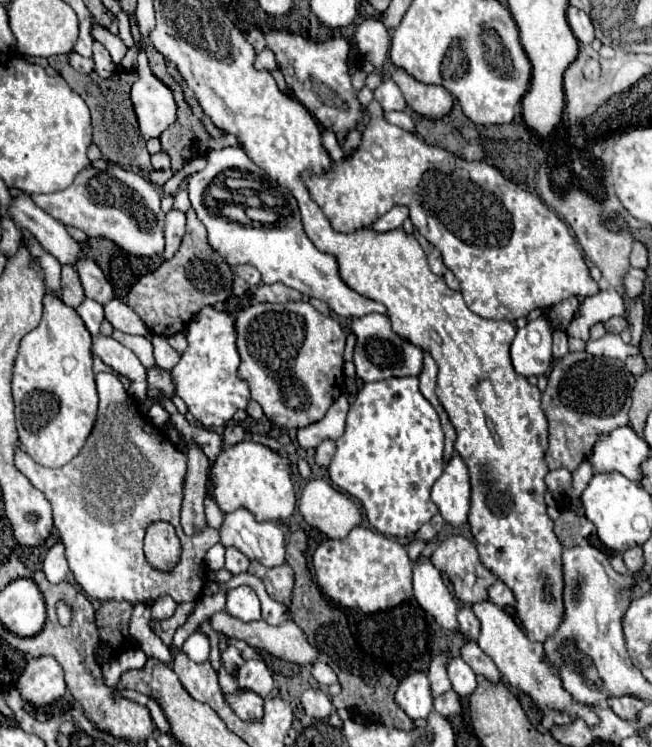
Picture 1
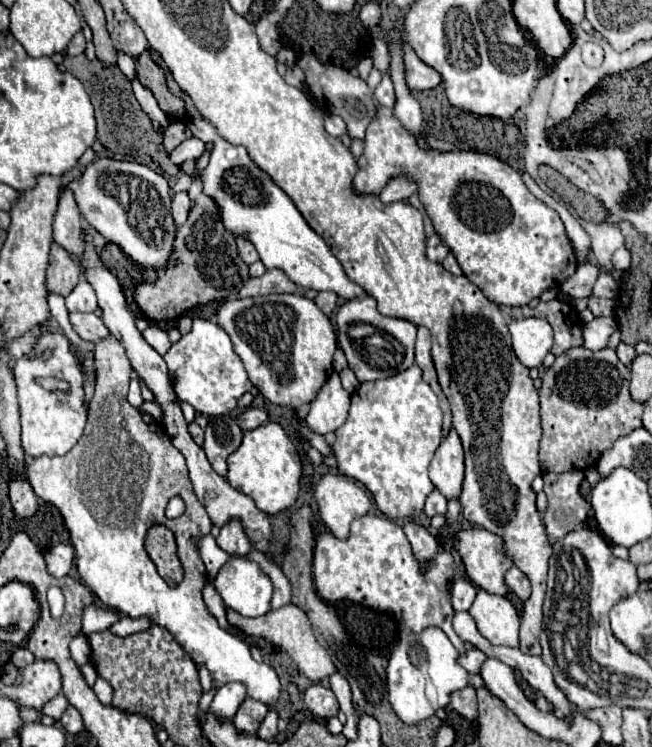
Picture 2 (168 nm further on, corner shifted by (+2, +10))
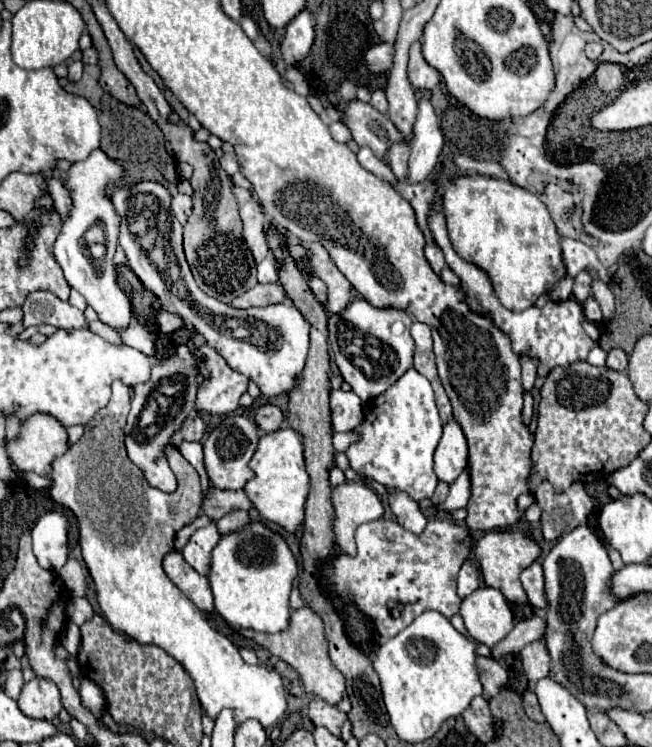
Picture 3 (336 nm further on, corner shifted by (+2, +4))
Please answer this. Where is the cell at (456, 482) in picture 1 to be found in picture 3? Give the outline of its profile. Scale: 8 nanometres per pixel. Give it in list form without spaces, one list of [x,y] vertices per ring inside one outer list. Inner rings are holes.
[[[449,419],[443,425],[443,437],[435,449],[435,473],[441,481],[453,483],[467,467],[467,439],[461,425]]]

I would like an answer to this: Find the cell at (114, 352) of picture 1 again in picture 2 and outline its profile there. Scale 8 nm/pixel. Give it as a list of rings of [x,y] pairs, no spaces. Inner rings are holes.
[[[69,313],[69,319],[73,329],[85,341],[95,343],[95,341],[101,341],[103,337],[109,337],[109,329],[95,313]]]

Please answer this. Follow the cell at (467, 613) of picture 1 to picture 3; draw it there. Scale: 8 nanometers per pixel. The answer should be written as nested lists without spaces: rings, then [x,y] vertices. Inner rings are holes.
[[[465,561],[459,575],[457,575],[457,583],[459,583],[459,597],[467,597],[469,593],[473,593],[479,585],[481,585],[481,579],[479,579],[479,571],[475,567],[473,561]]]

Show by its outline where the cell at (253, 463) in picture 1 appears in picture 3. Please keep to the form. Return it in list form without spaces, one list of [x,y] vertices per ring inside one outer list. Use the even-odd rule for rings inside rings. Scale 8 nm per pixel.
[[[291,427],[265,433],[249,467],[255,471],[255,477],[245,485],[245,493],[251,503],[265,519],[295,533],[303,525],[305,501],[309,493],[309,473],[303,459],[303,435]]]

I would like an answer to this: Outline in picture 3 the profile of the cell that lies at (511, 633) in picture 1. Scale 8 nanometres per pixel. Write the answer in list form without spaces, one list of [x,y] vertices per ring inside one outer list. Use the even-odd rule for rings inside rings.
[[[485,585],[463,599],[461,617],[469,635],[487,647],[495,647],[513,629],[513,613],[507,599],[499,589]]]

